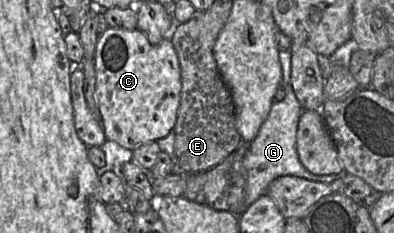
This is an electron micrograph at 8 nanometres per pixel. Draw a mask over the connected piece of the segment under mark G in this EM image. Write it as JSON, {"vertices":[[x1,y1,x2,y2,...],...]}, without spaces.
{"vertices":[[285,86,286,96,282,101,273,101,269,115,262,124,257,137,249,143,243,165,247,172,244,211,261,196,266,195,269,184,281,176,296,176,311,181,330,184,341,174,316,175,309,172,300,162,296,150,296,136,300,115,304,110,298,102,292,86]]}

